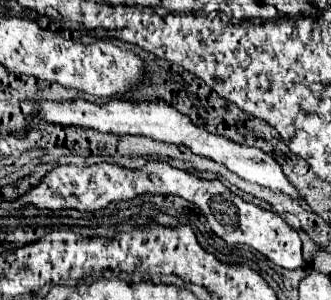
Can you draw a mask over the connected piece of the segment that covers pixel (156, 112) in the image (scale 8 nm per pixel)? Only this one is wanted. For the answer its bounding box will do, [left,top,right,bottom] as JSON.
[39,99,307,209]

